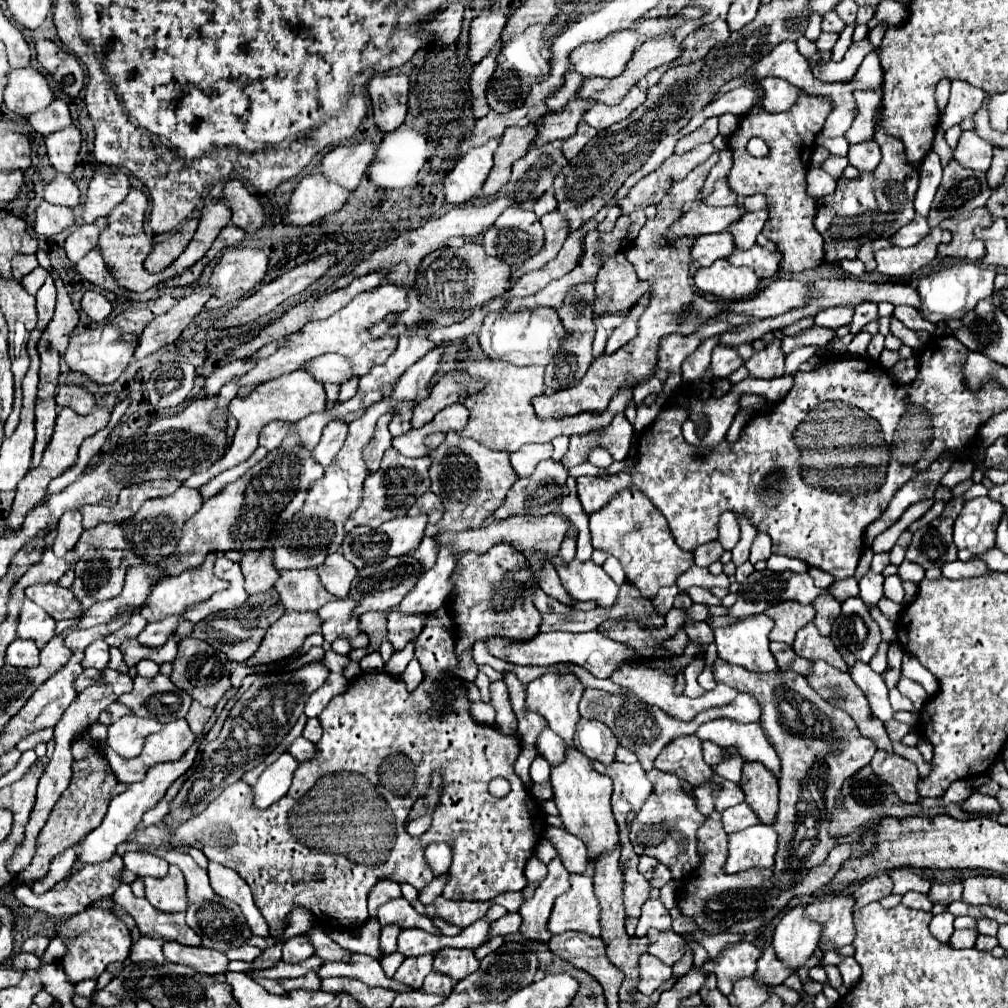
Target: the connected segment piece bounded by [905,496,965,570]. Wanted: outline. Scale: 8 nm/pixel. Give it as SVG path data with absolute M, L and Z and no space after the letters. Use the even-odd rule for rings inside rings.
M963 496L951 498L939 518L919 528L913 534L913 542L907 548L905 560L919 564L923 570L933 566L943 568L957 560L957 546L953 544L953 522L963 508Z

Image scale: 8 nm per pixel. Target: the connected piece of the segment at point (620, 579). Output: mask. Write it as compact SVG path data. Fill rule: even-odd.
M609 556L609 558L607 558L607 562L603 564L603 570L611 576L613 582L617 582L617 584L623 584L623 582L625 582L623 566L621 566L621 562L619 562L615 556Z

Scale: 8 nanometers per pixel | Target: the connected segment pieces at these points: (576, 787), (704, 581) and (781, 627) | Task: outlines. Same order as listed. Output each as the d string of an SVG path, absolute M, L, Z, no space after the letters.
M567 748L565 760L561 764L551 766L551 786L555 796L553 800L559 808L565 830L585 842L589 860L597 858L601 850L613 850L613 846L617 844L617 822L611 812L611 790L613 790L611 778L599 774L593 768L591 760L585 758L585 754L581 754L575 748Z
M691 566L685 574L681 574L677 578L677 586L679 590L691 588L691 586L701 586L701 588L711 588L711 586L721 586L721 588L729 588L729 578L725 574L713 576L707 568L699 568L699 566Z
M779 602L777 606L765 610L765 614L775 622L769 638L775 642L793 644L793 638L805 622L811 622L815 616L815 608L811 604L803 606L799 602Z

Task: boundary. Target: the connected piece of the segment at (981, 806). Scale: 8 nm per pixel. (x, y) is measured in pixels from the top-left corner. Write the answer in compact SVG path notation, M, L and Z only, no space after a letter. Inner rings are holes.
M973 792L963 804L961 804L961 810L965 814L989 814L989 816L999 816L1003 812L1001 804L993 798L993 796L985 796L985 794L979 794L979 792Z

